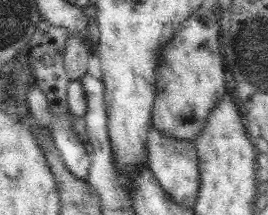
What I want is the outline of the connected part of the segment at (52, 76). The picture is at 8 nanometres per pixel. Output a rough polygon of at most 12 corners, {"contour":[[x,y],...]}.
{"contour":[[40,18],[28,46],[53,121],[69,111],[66,28]]}

